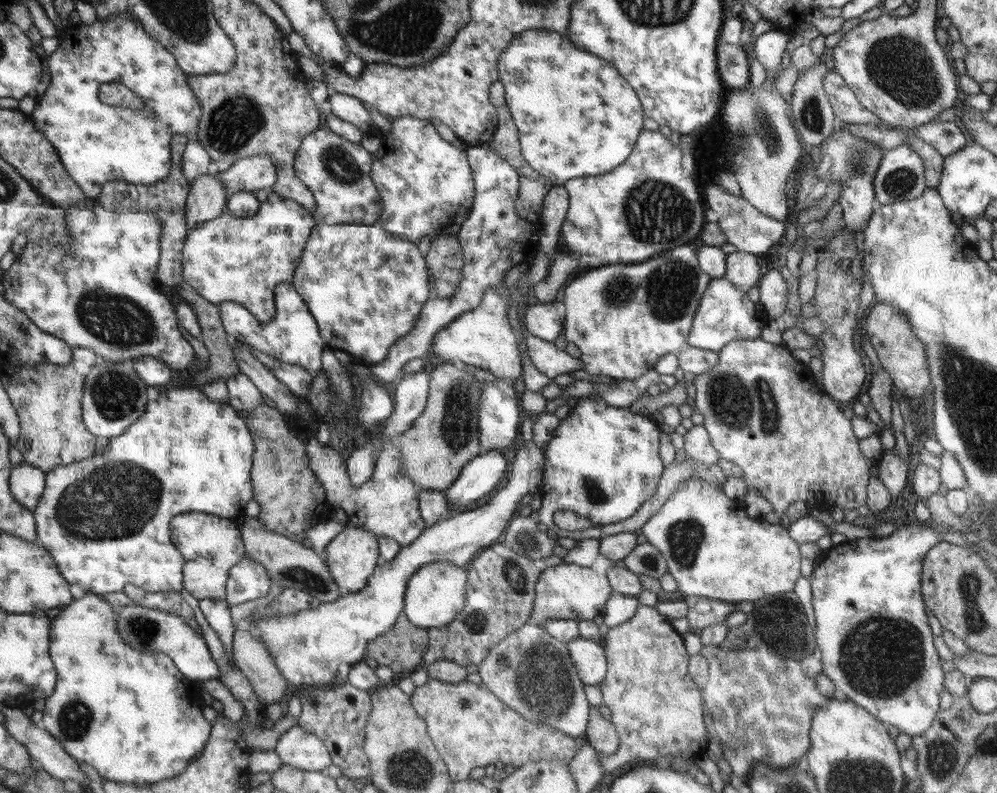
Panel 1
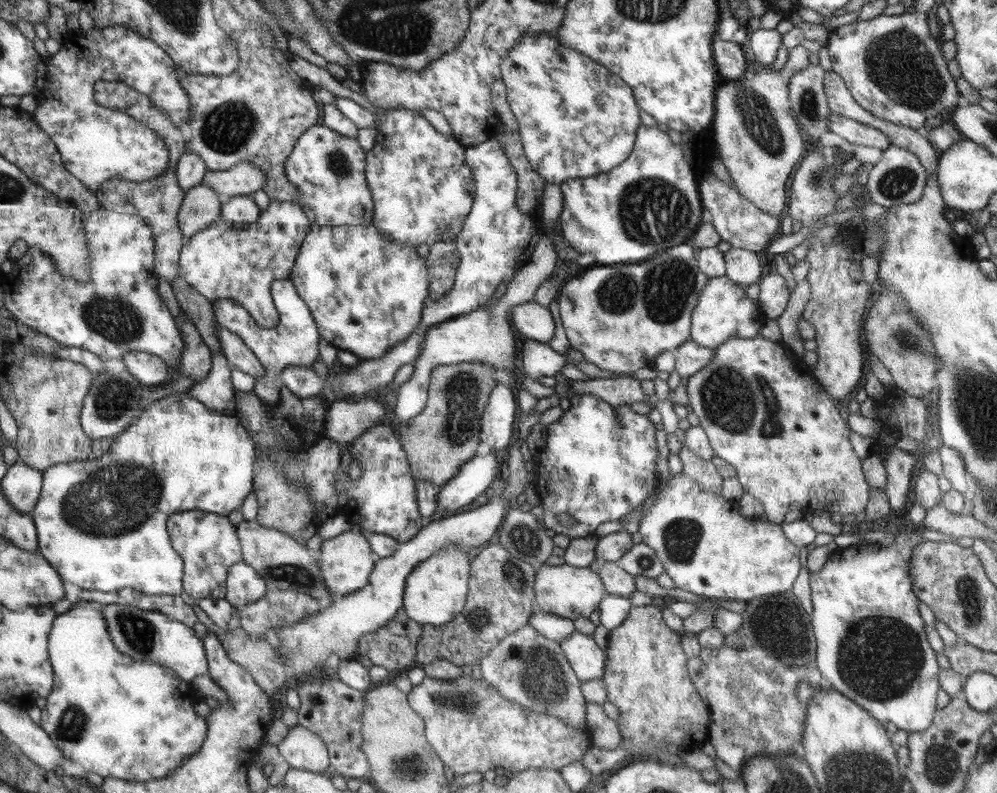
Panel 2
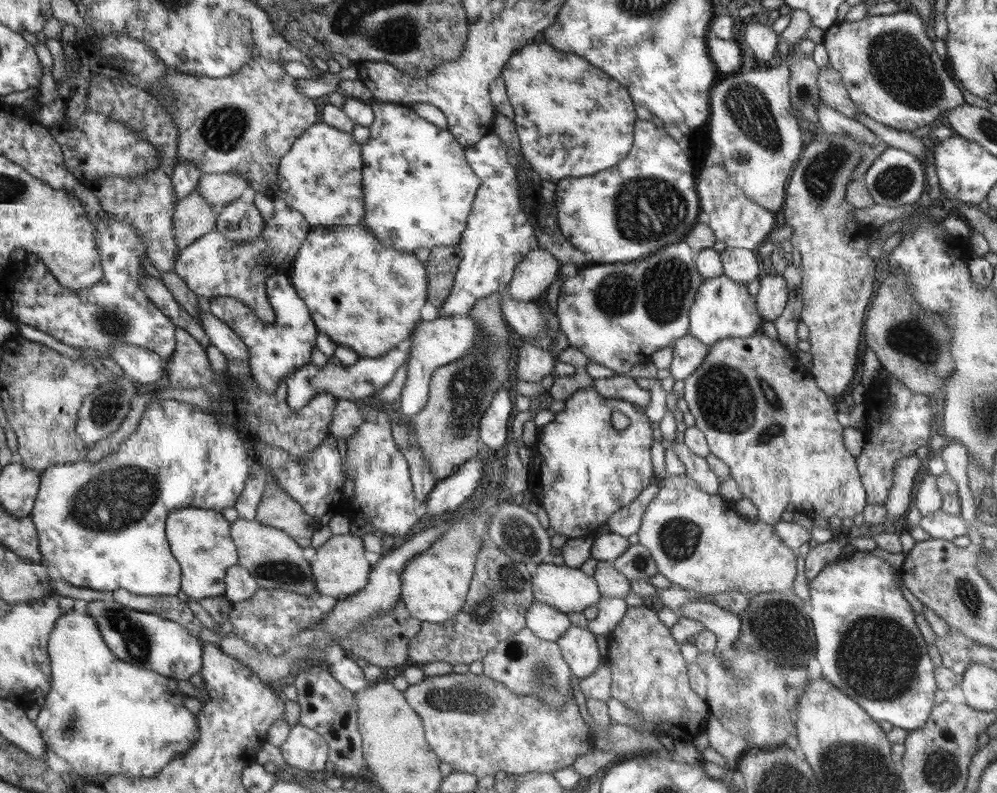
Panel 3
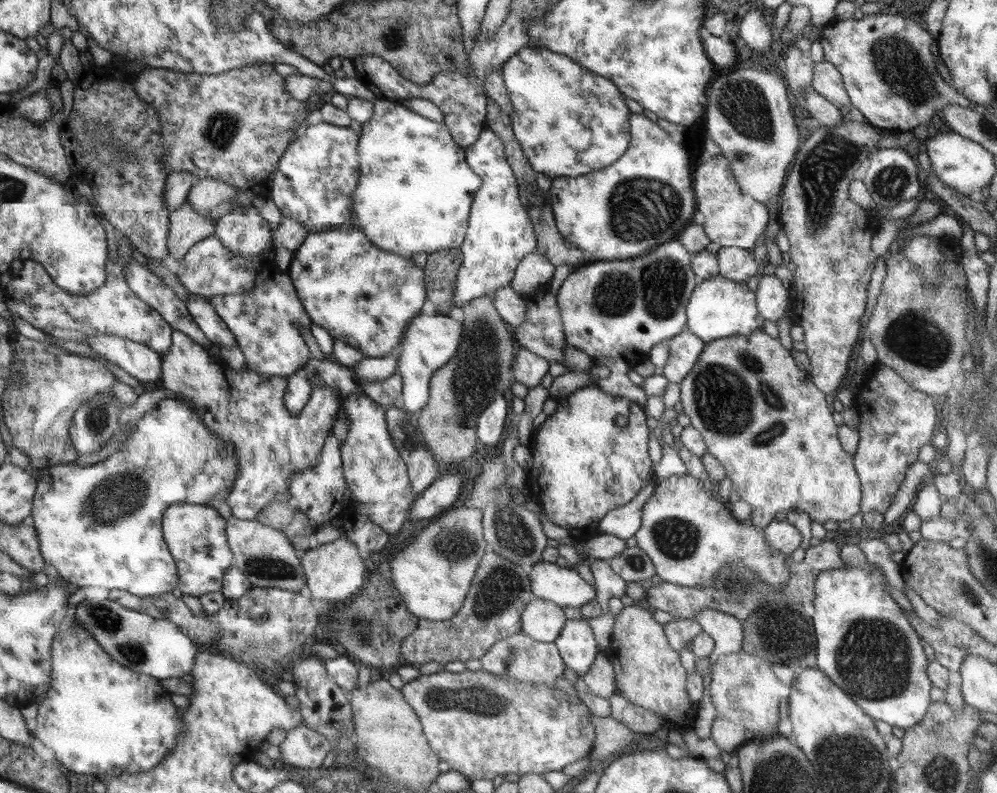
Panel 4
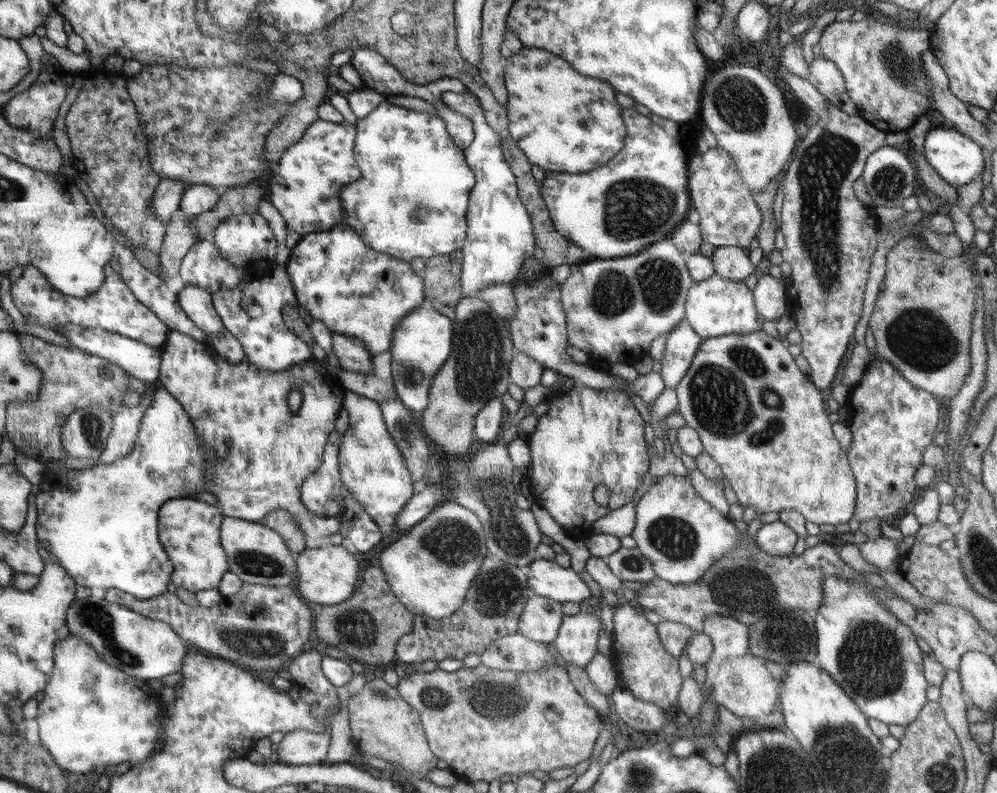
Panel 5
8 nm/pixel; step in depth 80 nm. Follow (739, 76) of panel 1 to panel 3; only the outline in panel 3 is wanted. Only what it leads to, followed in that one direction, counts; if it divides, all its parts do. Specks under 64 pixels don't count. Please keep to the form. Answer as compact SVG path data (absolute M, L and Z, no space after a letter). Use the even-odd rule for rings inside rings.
M709 28L706 31L706 42L710 58L717 66L717 70L724 74L733 75L740 70L744 56L747 56L743 45L734 39L724 40L716 36Z

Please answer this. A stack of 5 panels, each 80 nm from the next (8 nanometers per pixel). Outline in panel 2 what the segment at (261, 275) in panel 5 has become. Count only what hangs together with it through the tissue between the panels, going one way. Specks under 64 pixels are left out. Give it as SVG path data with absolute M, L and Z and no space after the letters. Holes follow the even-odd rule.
M281 279L271 286L273 307L279 311L279 324L274 328L260 326L252 318L251 313L241 304L229 299L216 299L211 301L215 314L215 321L225 329L239 335L252 349L256 358L263 363L267 371L263 379L258 379L253 393L268 407L273 407L279 401L279 374L287 366L312 367L319 355L319 340L321 339L319 327L313 319L309 306L300 298L295 284L289 279Z

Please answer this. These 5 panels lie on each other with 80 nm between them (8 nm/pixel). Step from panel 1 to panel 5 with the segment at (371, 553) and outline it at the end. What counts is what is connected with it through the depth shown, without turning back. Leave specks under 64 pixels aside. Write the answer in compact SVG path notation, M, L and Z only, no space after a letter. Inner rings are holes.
M343 542L340 545L333 545L332 548L323 546L317 548L305 548L302 553L298 553L296 560L298 566L298 581L294 586L300 590L300 596L312 602L316 606L335 605L342 603L351 597L358 584L358 560L354 553L346 552L348 544Z

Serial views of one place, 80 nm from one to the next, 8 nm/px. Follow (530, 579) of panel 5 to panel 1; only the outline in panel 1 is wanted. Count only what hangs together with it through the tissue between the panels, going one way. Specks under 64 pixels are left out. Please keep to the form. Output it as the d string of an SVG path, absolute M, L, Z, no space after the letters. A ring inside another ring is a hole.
M564 562L546 567L539 576L535 589L535 608L528 623L542 627L544 622L552 619L593 620L597 615L604 614L606 601L612 591L608 577L591 568Z

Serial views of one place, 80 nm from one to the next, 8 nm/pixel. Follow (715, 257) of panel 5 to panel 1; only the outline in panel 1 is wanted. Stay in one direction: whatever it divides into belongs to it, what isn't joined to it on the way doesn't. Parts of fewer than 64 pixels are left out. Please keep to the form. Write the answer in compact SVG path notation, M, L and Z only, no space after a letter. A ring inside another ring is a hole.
M736 250L727 254L727 270L724 278L747 293L750 288L758 287L761 277L758 258L755 254Z

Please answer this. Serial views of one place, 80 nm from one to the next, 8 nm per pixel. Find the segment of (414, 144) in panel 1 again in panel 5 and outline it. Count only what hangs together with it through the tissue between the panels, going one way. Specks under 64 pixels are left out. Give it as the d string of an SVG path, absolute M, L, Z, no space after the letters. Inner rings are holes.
M385 99L367 117L358 119L355 126L358 128L355 140L356 158L358 159L358 166L362 169L362 174L358 181L352 182L350 186L342 187L339 192L340 205L342 205L342 223L350 225L352 230L355 230L356 234L359 234L360 238L372 247L372 250L406 262L410 262L413 258L427 259L462 249L467 235L466 214L470 202L469 194L474 184L476 184L476 179L474 179L474 172L466 163L463 149L451 139L451 134L447 130L447 123L443 121L443 118L440 115L402 108L402 106L396 106L396 104L392 104Z

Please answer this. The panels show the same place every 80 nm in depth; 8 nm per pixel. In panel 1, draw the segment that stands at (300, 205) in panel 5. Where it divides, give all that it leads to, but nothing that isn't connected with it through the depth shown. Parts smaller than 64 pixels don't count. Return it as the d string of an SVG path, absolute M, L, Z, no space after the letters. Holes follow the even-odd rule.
M328 127L316 129L308 134L296 154L295 170L316 198L316 210L312 218L316 225L356 224L373 225L384 210L378 187L372 183L372 154L361 144L354 144Z

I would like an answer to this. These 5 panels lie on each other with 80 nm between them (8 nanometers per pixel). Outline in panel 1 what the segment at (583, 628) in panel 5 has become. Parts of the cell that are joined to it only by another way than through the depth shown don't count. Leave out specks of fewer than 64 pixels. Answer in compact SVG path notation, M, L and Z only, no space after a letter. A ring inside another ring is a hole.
M581 636L568 642L567 646L583 685L600 686L607 678L606 648Z

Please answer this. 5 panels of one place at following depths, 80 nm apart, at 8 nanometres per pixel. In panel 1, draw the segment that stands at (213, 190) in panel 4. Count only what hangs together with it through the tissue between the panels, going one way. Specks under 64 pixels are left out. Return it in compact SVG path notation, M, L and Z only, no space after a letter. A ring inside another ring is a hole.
M268 155L240 158L231 169L218 174L225 190L232 192L269 191L278 180L276 165Z

